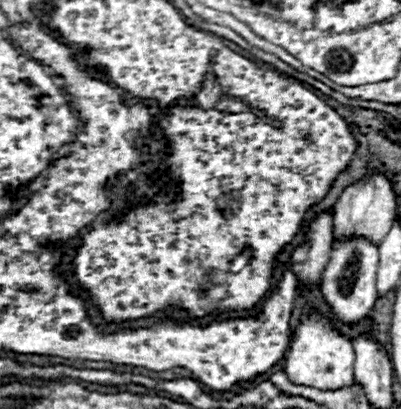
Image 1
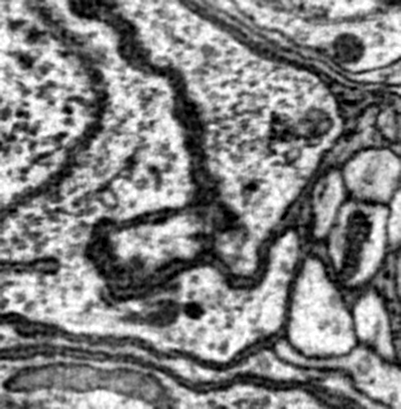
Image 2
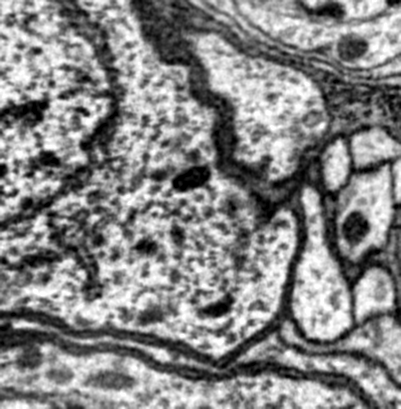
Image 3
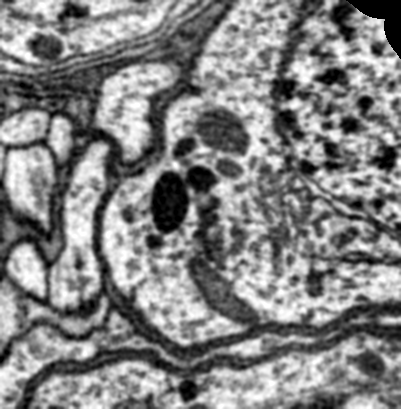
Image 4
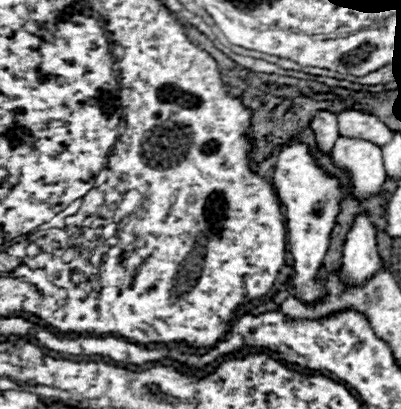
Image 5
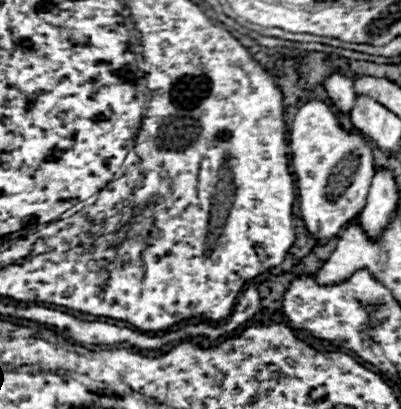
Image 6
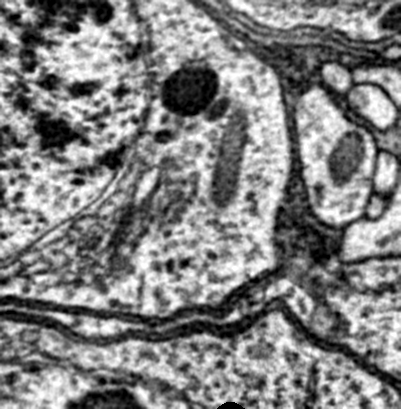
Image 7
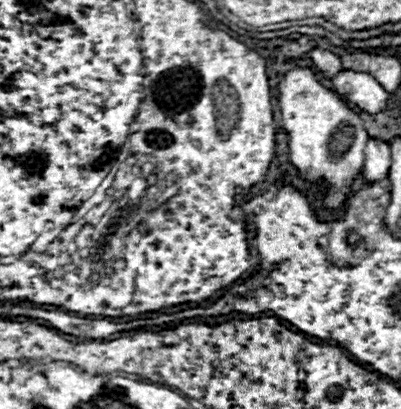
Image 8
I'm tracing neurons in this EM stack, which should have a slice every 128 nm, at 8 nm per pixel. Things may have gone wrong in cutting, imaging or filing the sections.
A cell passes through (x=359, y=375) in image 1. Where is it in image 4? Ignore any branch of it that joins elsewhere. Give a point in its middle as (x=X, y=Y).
(x=25, y=268)

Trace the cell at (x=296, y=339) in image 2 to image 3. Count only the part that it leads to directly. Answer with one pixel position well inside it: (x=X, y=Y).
(x=321, y=298)

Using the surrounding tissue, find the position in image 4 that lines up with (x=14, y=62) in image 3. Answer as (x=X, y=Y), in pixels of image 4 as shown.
(x=389, y=63)

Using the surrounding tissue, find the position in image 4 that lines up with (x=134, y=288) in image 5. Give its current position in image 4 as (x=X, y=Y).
(x=247, y=274)

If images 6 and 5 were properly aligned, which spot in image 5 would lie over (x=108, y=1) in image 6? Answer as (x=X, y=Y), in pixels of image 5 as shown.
(x=99, y=16)

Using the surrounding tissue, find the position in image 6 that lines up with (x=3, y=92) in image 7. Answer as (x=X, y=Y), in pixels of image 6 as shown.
(x=0, y=90)

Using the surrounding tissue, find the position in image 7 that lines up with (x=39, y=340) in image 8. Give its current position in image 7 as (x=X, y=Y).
(x=47, y=337)

